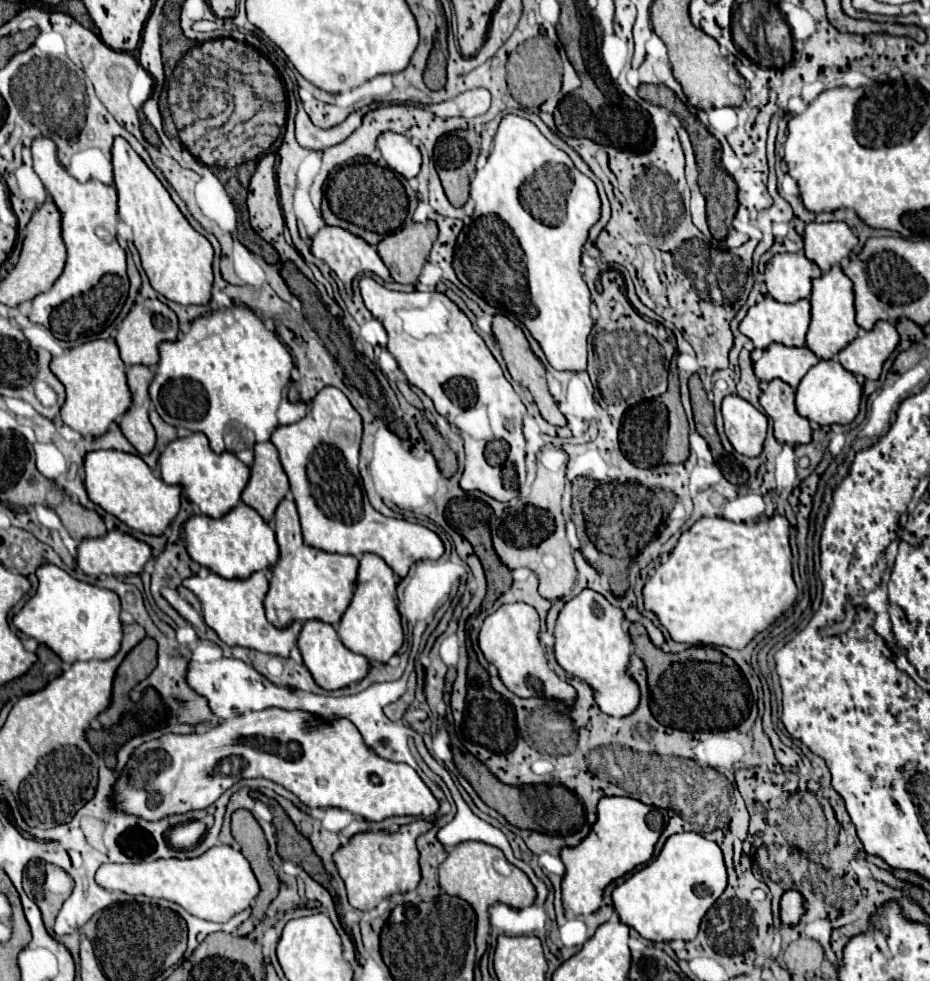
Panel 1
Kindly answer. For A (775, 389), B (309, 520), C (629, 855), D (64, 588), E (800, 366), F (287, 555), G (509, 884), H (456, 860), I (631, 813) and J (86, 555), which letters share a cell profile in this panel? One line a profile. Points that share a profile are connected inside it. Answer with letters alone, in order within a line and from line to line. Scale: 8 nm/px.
A
B
C I
D
E
F
G H
J

